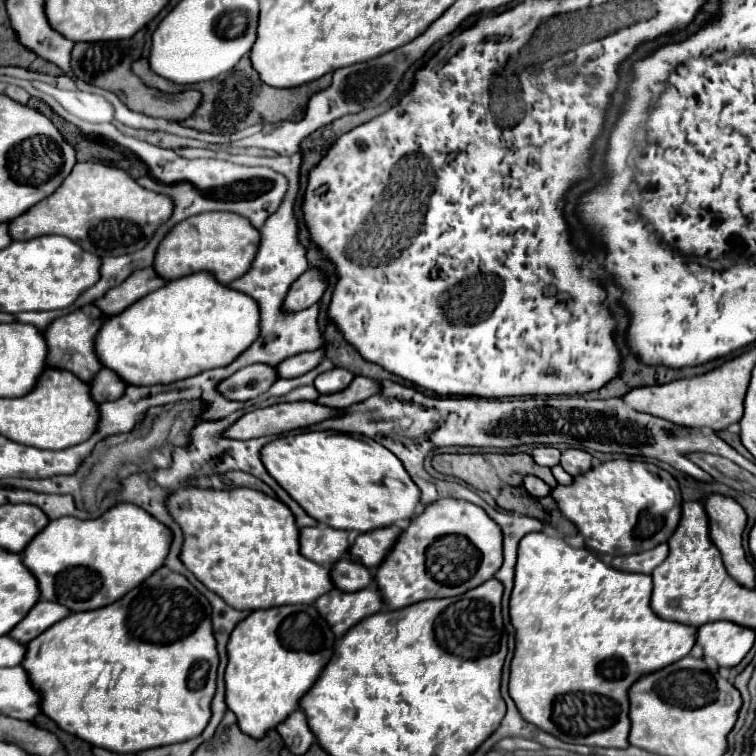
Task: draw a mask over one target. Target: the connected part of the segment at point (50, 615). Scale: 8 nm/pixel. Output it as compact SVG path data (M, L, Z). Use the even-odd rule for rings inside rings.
M39 599L31 607L31 611L9 631L9 637L27 645L31 639L35 639L39 633L43 633L47 627L51 627L53 623L57 623L67 615L69 611L65 611L65 607L61 607L59 603L49 603ZM27 635L35 635L35 637L27 637Z

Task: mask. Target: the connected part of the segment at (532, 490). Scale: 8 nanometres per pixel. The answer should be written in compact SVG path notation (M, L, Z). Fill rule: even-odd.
M529 475L529 477L523 479L523 487L527 489L529 495L533 495L533 497L537 497L537 499L547 497L547 495L551 493L551 487L549 487L545 481L541 481L539 477L533 477L533 475Z

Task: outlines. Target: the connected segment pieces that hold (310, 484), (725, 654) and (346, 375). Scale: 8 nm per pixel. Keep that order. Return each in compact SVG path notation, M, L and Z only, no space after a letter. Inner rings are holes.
M309 431L279 437L261 449L261 461L269 475L305 509L307 515L329 527L353 529L359 533L373 531L377 527L387 527L399 519L409 519L415 513L415 505L419 503L417 485L409 479L407 471L403 471L401 461L383 445L363 435Z
M713 621L697 629L697 645L703 647L705 657L711 657L721 667L735 667L751 649L755 631L737 627L735 623Z
M331 369L331 371L325 371L321 373L317 379L315 379L315 389L323 395L329 395L329 393L337 393L341 389L345 389L349 385L349 381L353 381L353 373L347 371L347 369Z

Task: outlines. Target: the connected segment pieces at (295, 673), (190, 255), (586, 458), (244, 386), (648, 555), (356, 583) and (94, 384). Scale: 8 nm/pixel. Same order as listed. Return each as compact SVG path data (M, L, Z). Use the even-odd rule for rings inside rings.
M285 605L271 607L265 611L251 611L249 617L239 621L229 635L227 643L227 669L225 669L225 703L237 715L239 727L243 733L259 739L281 723L291 711L299 709L299 699L311 689L317 681L317 673L327 665L333 655L335 637L329 631L329 625L313 605Z
M227 211L201 213L169 229L155 251L153 269L165 281L173 281L199 271L211 271L221 285L229 285L233 279L249 271L249 263L253 263L253 255L257 253L257 239L257 229L241 215Z
M565 449L561 453L561 467L573 477L581 475L591 469L591 455L583 449Z
M257 363L223 379L217 385L217 391L229 401L247 401L265 393L275 381L277 381L275 367Z
M667 543L657 545L655 549L643 551L643 553L635 553L635 555L625 555L625 557L613 557L611 567L619 569L619 571L631 571L631 573L651 573L657 565L661 565L665 561L665 557L669 555Z
M339 559L331 565L331 581L339 591L359 591L371 585L373 575L367 567L361 567L361 563Z
M103 367L91 379L89 389L91 389L91 399L97 401L97 403L103 403L103 401L119 399L123 395L123 391L125 391L125 383L111 369Z

